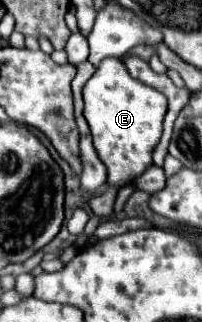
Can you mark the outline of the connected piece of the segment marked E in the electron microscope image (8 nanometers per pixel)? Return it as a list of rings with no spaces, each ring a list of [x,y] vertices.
[[[105,58],[101,66],[97,66],[95,74],[89,78],[83,90],[83,98],[85,98],[83,116],[89,124],[97,156],[107,168],[109,184],[109,188],[101,196],[91,198],[89,206],[95,214],[107,216],[113,212],[119,188],[127,186],[137,176],[141,176],[149,166],[153,166],[151,156],[161,138],[167,102],[151,86],[133,80],[119,58]]]

